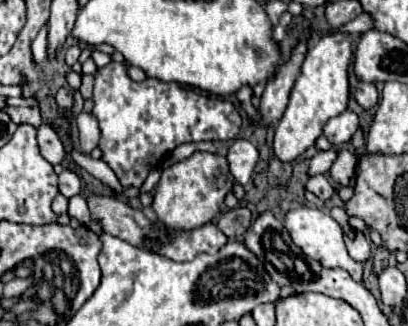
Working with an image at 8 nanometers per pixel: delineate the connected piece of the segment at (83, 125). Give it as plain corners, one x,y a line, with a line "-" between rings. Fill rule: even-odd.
80,113
76,117
76,123
78,123
78,131
80,131
80,151
84,155
90,155
92,149
98,147
98,139
100,139
98,121
90,113

